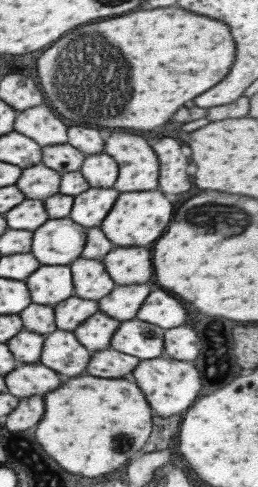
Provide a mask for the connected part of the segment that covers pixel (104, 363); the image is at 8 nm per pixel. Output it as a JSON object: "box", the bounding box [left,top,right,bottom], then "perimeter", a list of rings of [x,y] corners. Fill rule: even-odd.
{"box":[87,349,139,379],"perimeter":[[[105,349],[105,351],[97,351],[91,357],[87,371],[89,375],[97,375],[103,379],[119,379],[119,377],[133,373],[133,367],[137,365],[139,365],[137,357],[129,357],[119,351]]]}

